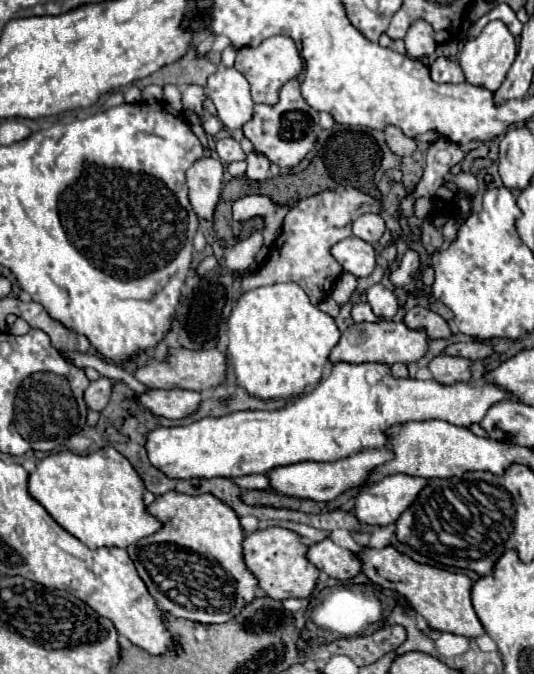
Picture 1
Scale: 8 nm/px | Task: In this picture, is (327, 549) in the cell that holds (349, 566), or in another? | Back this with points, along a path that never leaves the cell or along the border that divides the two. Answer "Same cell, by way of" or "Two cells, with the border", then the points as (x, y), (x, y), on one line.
Same cell, by way of (340, 553)

